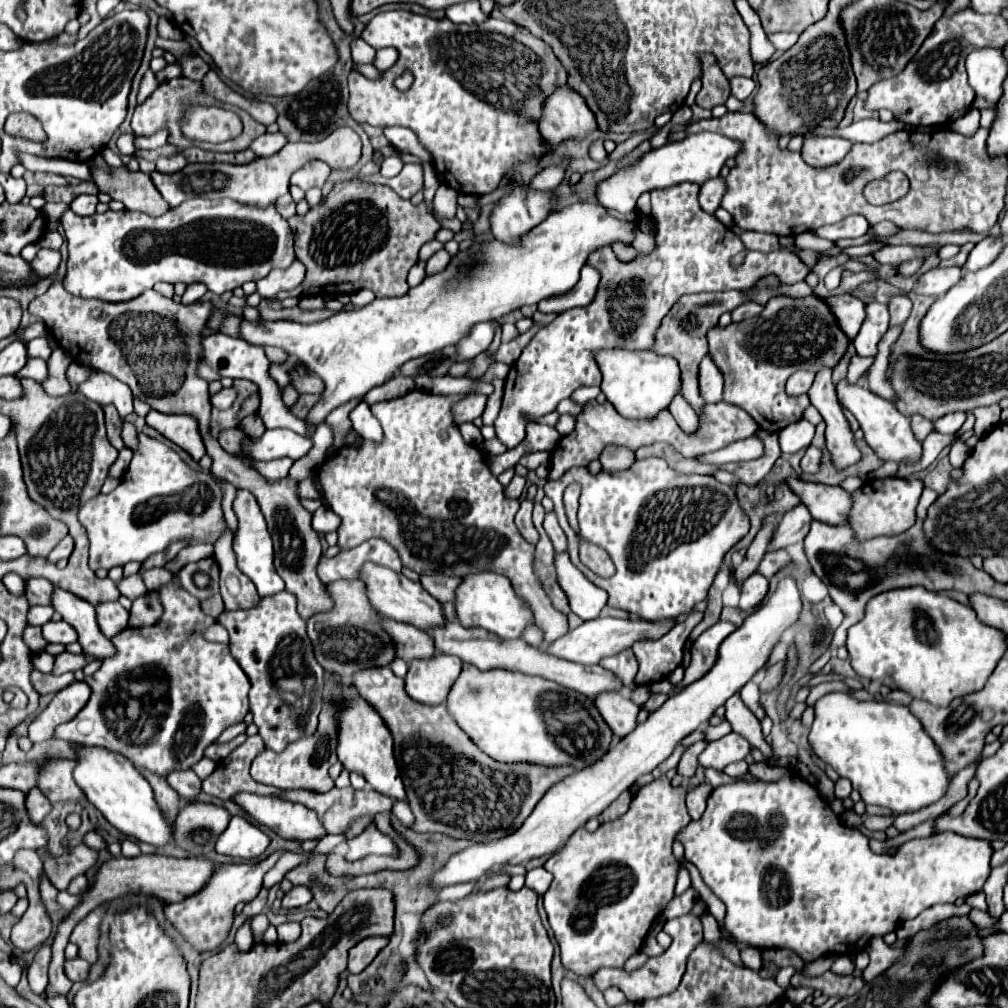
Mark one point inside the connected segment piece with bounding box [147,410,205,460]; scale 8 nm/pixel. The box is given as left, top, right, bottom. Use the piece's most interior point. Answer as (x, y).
(183, 430)

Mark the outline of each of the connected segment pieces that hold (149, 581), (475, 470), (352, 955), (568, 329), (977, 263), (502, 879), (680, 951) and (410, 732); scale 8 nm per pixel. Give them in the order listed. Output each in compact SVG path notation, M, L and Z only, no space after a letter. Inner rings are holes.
M140 568L139 574L142 576L147 590L157 590L161 586L171 581L172 573L162 568L145 569Z
M411 390L401 398L393 398L393 400L385 400L385 402L377 402L371 406L373 416L379 420L381 428L383 428L383 440L381 442L371 442L371 440L363 440L359 446L343 446L341 450L337 450L335 454L331 454L319 468L319 482L321 482L321 494L323 500L329 504L329 508L341 518L341 526L337 528L339 540L337 546L341 550L349 550L359 546L361 542L365 542L367 538L383 538L385 542L389 542L405 568L417 572L417 574L447 574L447 576L469 576L469 574L477 574L477 572L495 572L495 574L503 574L511 580L513 588L517 590L517 594L521 594L525 598L525 602L531 604L533 616L535 616L535 624L545 632L545 642L553 642L557 638L561 638L567 632L567 616L561 614L559 610L555 610L549 594L543 590L539 576L535 574L535 544L529 544L517 530L515 526L515 514L519 510L519 500L507 500L503 494L503 486L499 484L499 480L491 474L485 454L477 448L471 446L463 440L459 426L453 418L453 406L455 402L459 402L463 396L461 394L447 394L447 396L439 396L439 394L431 394L427 390Z
M371 936L371 938L365 938L363 942L359 942L357 946L353 946L353 948L349 950L347 970L349 970L351 974L363 972L363 970L373 962L373 958L377 956L377 952L387 946L387 942L389 942L387 936Z
M683 182L675 184L663 190L651 190L651 218L653 218L653 230L655 230L655 250L649 254L637 254L631 262L621 262L611 246L599 248L591 252L587 264L595 266L601 274L601 282L595 294L595 300L589 306L573 308L563 314L559 314L549 326L541 328L533 340L525 346L519 360L513 364L505 378L505 392L503 392L503 406L499 410L499 416L495 420L495 432L501 444L507 448L515 448L525 438L525 426L529 422L535 422L535 418L541 418L549 412L557 410L557 404L565 398L571 398L571 394L581 386L599 386L601 384L601 370L597 366L595 354L599 350L607 348L623 348L623 350L653 350L655 344L655 332L663 320L663 316L671 310L671 306L683 296L683 294L697 294L697 292L725 292L725 290L749 290L755 286L755 282L763 276L775 274L785 284L803 282L811 268L791 252L755 252L747 250L739 236L723 226L713 214L707 214L699 208L697 202L699 184ZM739 252L745 252L745 260L739 266L731 264L731 258Z
M987 236L983 242L979 242L979 244L969 252L969 258L967 258L963 270L965 270L965 272L977 272L977 270L989 266L989 264L999 256L999 252L1003 250L1003 246L1005 246L1003 236L999 236L999 238Z
M489 876L483 884L475 884L475 890L491 890L491 888L499 888L499 886L507 886L509 876Z
M685 914L685 916L679 916L679 918L667 920L663 931L673 936L673 942L661 956L649 958L641 968L635 968L631 972L627 972L625 968L599 968L591 976L593 984L601 992L605 992L611 986L617 986L627 996L627 1000L631 1000L631 1002L641 1002L641 1000L647 1000L647 998L659 998L659 996L667 996L667 994L675 992L675 988L679 986L681 976L685 972L687 956L703 940L703 924L701 924L701 920L697 916Z
M369 668L353 676L357 692L365 698L385 720L387 728L395 738L395 758L405 784L409 806L415 814L415 832L439 832L455 840L473 840L473 842L489 842L509 836L519 830L525 818L533 812L535 804L543 798L543 794L565 776L573 772L571 766L559 768L541 768L531 764L501 764L481 752L475 742L457 726L457 722L447 714L447 706L419 706L411 702L403 690L403 680L397 678L389 668Z

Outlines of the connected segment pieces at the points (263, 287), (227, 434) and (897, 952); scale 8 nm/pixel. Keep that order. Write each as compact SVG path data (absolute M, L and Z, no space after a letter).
M295 260L287 270L271 270L263 280L257 282L257 294L265 298L275 298L281 290L293 290L305 276L305 266Z
M233 428L233 430L225 430L225 432L221 432L221 436L219 436L219 444L221 444L221 448L223 450L227 450L229 454L243 454L241 452L241 440L245 438L245 432L241 432L239 428Z
M873 938L867 946L869 952L869 966L863 970L863 980L871 982L873 978L877 978L879 974L883 974L883 970L891 968L895 962L899 962L899 958L903 956L905 948L891 948L889 944L883 942L883 938Z

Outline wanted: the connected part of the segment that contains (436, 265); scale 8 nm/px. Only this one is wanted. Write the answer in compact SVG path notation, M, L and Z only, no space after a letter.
M441 249L437 254L433 254L433 256L427 260L427 266L425 266L427 276L433 276L433 274L445 270L445 266L449 264L450 260L451 254L449 254L445 249Z

